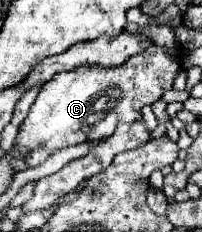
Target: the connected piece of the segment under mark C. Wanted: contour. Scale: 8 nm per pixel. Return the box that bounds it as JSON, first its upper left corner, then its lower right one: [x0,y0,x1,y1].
[16,44,180,154]

